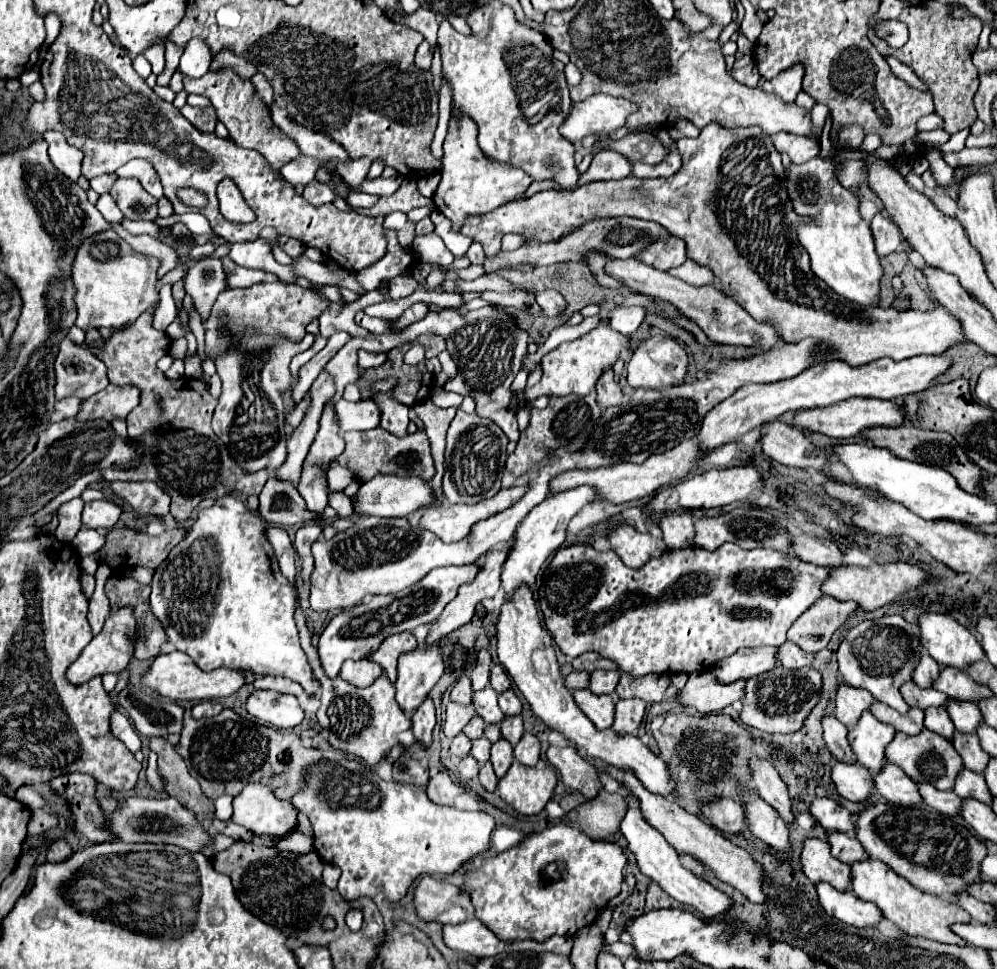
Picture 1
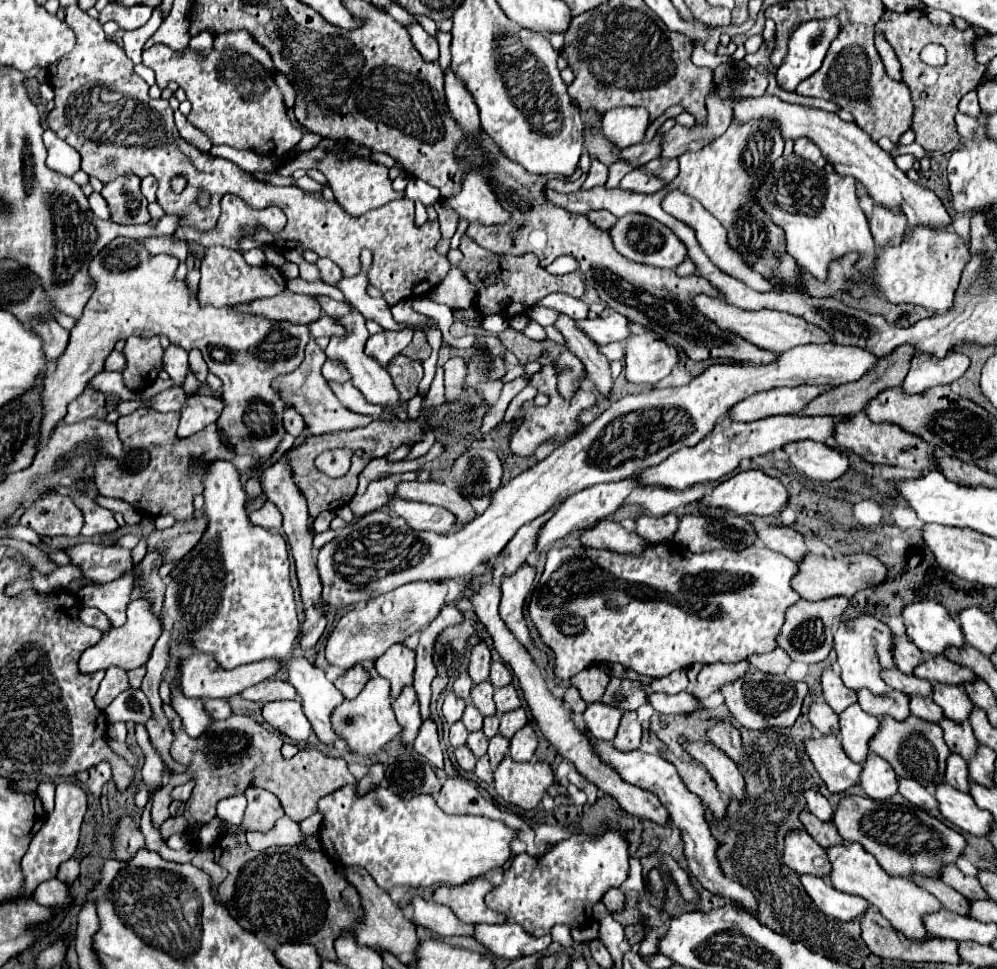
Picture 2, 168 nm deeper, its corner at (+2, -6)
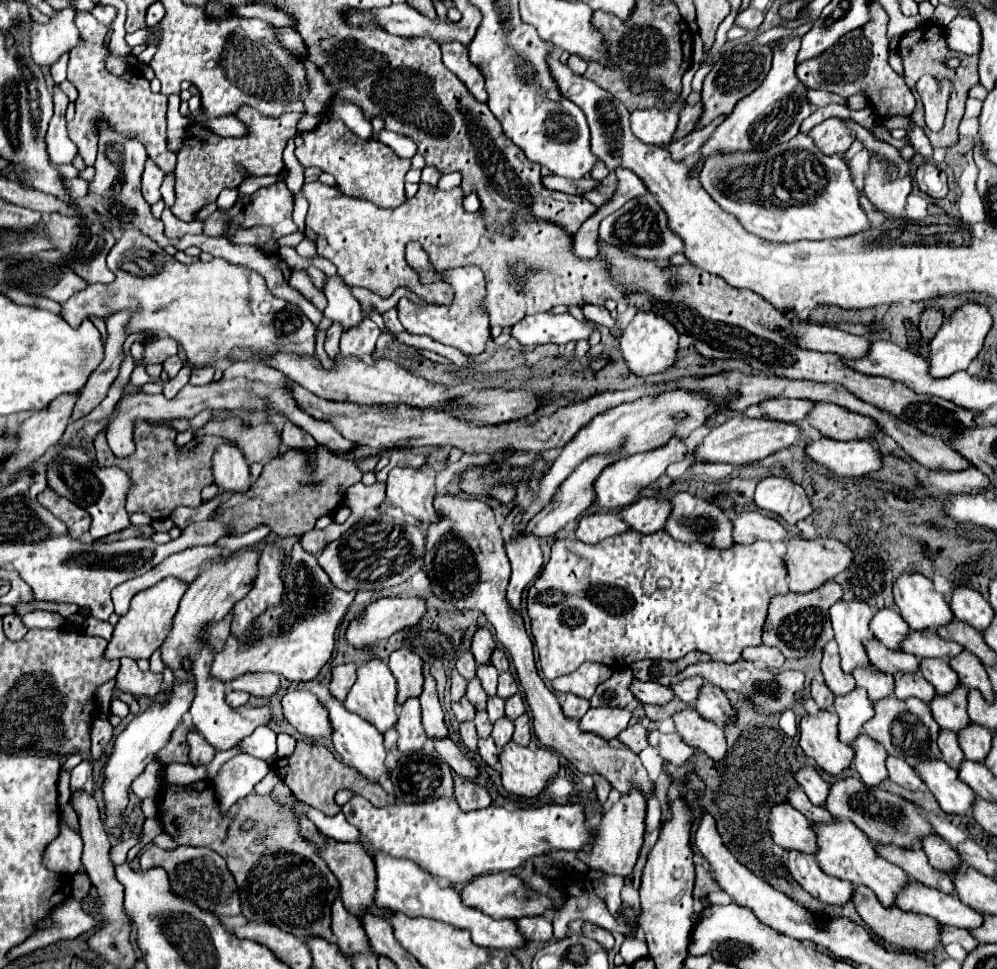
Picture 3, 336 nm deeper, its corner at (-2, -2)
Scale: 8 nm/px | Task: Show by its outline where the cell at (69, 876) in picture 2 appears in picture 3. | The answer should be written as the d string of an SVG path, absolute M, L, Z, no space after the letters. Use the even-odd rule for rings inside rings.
M78 871L72 875L72 897L76 901L82 901L86 895L88 895L88 889L90 889L90 879L84 871Z

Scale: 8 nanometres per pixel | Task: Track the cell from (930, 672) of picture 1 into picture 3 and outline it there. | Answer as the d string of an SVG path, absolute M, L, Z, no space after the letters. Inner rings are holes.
M898 609L876 611L870 629L872 629L874 637L892 651L902 651L900 643L910 635L910 627L904 623Z

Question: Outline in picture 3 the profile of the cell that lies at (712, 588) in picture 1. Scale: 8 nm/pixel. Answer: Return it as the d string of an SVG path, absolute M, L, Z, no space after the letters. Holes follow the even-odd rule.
M626 531L622 535L616 537L608 537L596 545L588 545L582 543L578 539L556 539L556 543L552 545L552 555L548 565L542 569L542 573L538 575L538 579L534 581L534 585L528 591L528 615L532 621L532 635L536 641L536 649L538 649L538 657L540 657L540 667L546 675L546 679L556 679L562 675L568 675L572 671L576 671L582 663L586 661L596 661L602 665L608 665L612 669L624 669L634 661L642 661L642 659L666 659L666 661L676 661L680 657L684 657L690 651L702 651L708 653L714 661L722 661L722 663L734 663L742 657L742 651L750 645L760 645L762 643L762 629L768 617L768 603L772 599L772 595L786 595L790 593L788 589L788 581L786 581L786 569L784 569L784 559L782 555L776 555L774 545L768 541L756 541L752 545L732 545L728 549L718 549L712 545L706 545L702 541L694 541L694 543L678 543L674 541L666 531L656 531L652 535L640 535L638 531Z

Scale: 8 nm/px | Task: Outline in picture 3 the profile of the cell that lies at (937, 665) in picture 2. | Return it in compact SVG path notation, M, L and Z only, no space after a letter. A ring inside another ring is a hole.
M912 631L910 637L902 643L904 653L916 655L920 659L932 659L932 657L956 657L960 655L960 651L964 651L958 643L954 641L944 641L942 637L938 637L936 633L930 631Z

